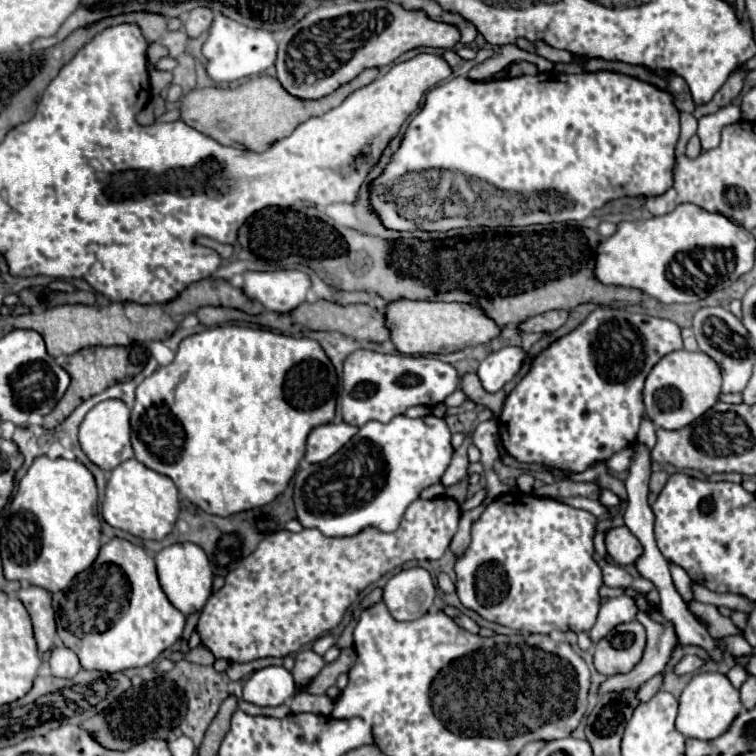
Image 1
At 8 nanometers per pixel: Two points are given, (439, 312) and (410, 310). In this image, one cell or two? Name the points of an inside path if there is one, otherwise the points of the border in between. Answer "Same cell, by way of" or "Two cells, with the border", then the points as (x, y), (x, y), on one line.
Same cell, by way of (425, 308)

